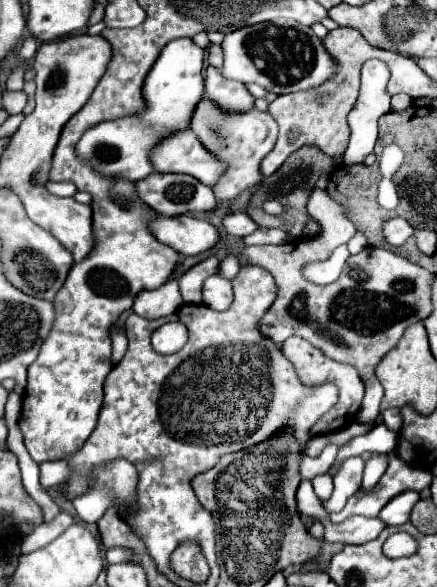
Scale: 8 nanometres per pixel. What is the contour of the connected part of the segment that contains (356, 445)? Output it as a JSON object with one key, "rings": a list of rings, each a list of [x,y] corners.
{"rings":[[[385,424],[375,426],[369,433],[353,438],[349,443],[340,447],[337,459],[333,467],[329,469],[329,475],[333,477],[335,469],[343,463],[346,457],[360,456],[364,452],[389,453],[396,448],[398,434],[391,431]]]}

